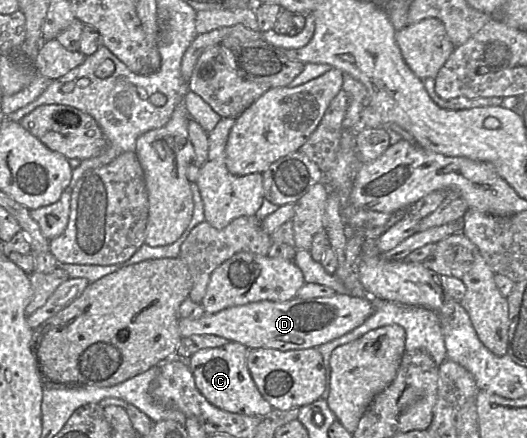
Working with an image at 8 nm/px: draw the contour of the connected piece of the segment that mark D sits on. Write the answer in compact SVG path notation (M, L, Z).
M369 296L297 298L284 302L258 301L229 307L199 318L179 318L178 331L184 337L215 335L237 342L248 349L267 348L280 351L317 348L361 326L375 311Z

